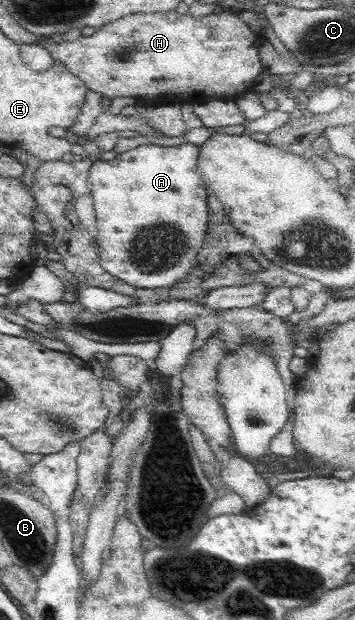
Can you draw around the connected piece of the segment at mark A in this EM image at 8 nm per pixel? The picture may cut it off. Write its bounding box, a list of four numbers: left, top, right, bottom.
[88,142,208,287]

